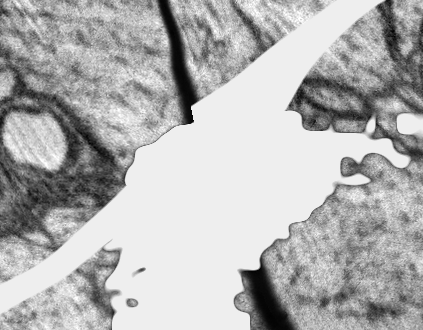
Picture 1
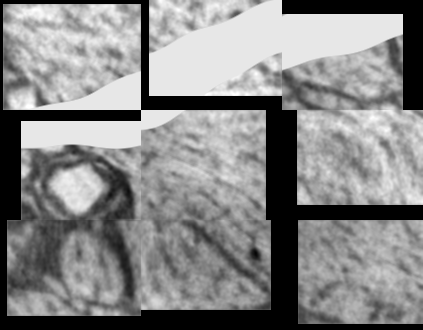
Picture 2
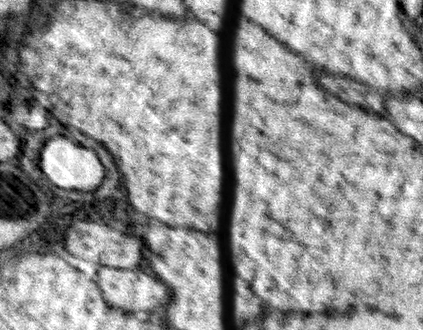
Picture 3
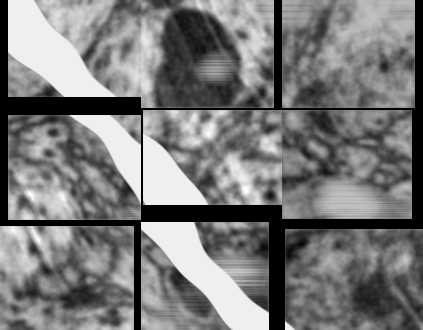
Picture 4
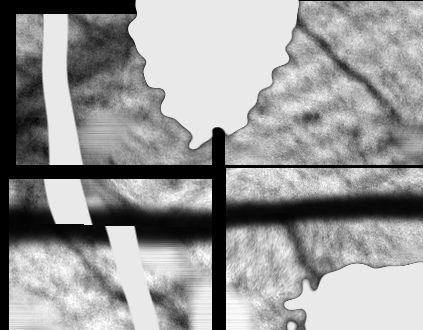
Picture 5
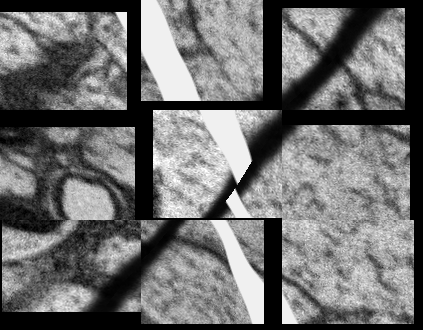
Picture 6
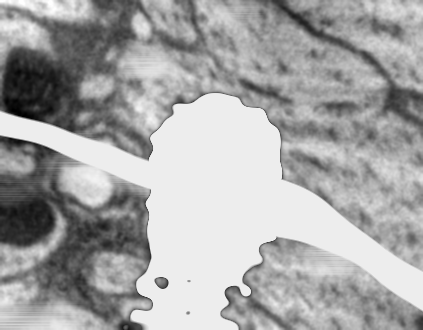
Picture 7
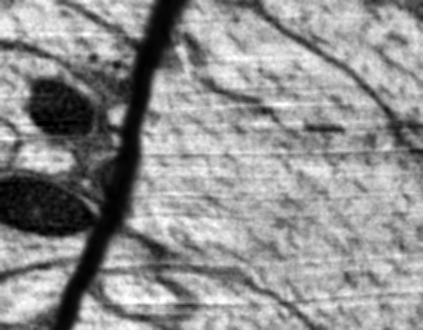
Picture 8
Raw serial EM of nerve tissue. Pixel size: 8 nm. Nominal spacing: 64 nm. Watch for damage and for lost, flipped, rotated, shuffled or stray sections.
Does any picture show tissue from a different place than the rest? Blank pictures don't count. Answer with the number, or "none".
4

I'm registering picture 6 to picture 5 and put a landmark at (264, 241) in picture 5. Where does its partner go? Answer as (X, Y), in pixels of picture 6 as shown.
(191, 256)

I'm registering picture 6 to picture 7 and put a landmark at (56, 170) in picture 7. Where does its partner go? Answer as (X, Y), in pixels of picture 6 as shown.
(66, 191)

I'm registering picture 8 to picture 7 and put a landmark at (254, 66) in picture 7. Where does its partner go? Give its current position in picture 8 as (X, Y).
(226, 65)

